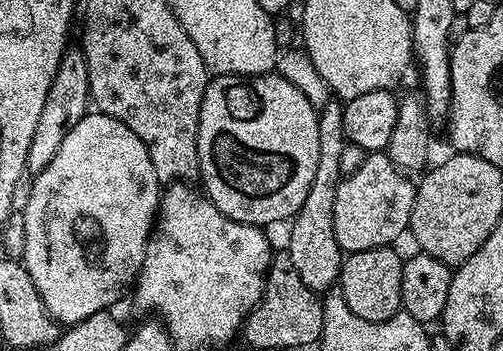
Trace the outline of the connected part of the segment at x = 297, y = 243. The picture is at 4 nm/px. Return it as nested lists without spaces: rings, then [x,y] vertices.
[[[333,99],[319,113],[317,127],[317,175],[313,175],[313,187],[309,187],[309,195],[305,195],[305,203],[301,203],[298,213],[290,222],[291,234],[287,237],[286,256],[290,257],[293,267],[297,267],[297,275],[315,293],[326,294],[338,282],[342,271],[345,254],[337,243],[337,235],[333,235],[333,199],[337,199],[337,187],[344,176],[343,152],[349,149],[345,135],[345,119],[343,105]]]

